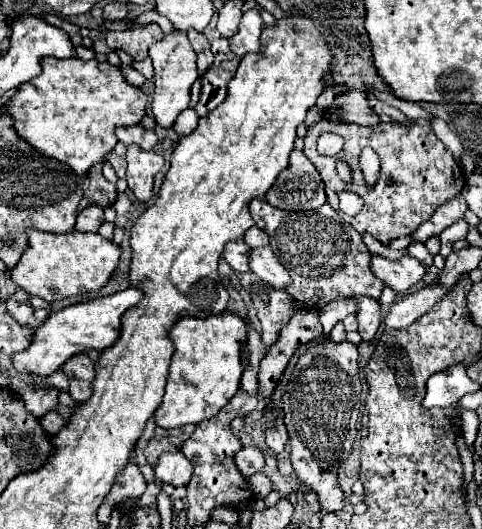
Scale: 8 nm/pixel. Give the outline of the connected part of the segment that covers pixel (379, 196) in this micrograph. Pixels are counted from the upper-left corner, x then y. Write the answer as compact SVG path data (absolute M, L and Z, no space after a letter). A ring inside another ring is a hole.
M322 118L316 126L308 128L308 136L304 138L304 154L310 158L310 162L316 166L316 170L322 176L322 182L326 186L328 204L336 210L340 216L350 222L360 234L370 232L376 240L382 244L388 244L390 240L398 236L414 234L416 228L426 222L432 212L460 194L464 186L464 174L454 160L454 156L446 150L446 146L436 138L432 126L428 120L408 120L408 122L388 122L378 126L358 126L358 124L346 124L334 118ZM324 132L334 132L344 138L344 148L338 156L326 158L320 156L316 150L316 140ZM370 146L382 162L380 178L374 188L368 188L362 180L362 172L358 168L358 156L360 152ZM344 160L352 170L352 182L346 184L336 174L336 162ZM340 190L352 190L358 196L364 198L364 208L356 216L348 216L338 208L338 192Z

